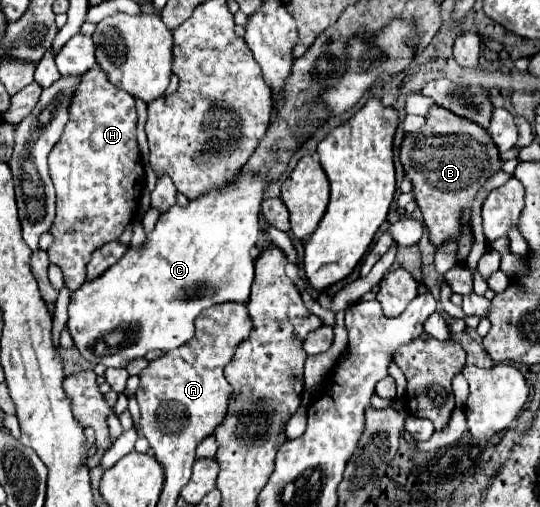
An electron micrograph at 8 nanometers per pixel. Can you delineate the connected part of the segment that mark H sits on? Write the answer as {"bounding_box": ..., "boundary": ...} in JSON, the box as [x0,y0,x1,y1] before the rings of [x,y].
{"bounding_box":[47,66,145,294],"boundary":[[[99,66],[87,70],[73,92],[67,126],[49,154],[57,214],[49,230],[55,242],[47,248],[47,256],[51,264],[63,268],[64,283],[71,294],[85,282],[85,266],[91,254],[103,244],[117,240],[139,208],[145,170],[135,126],[135,98],[111,86]]]}

